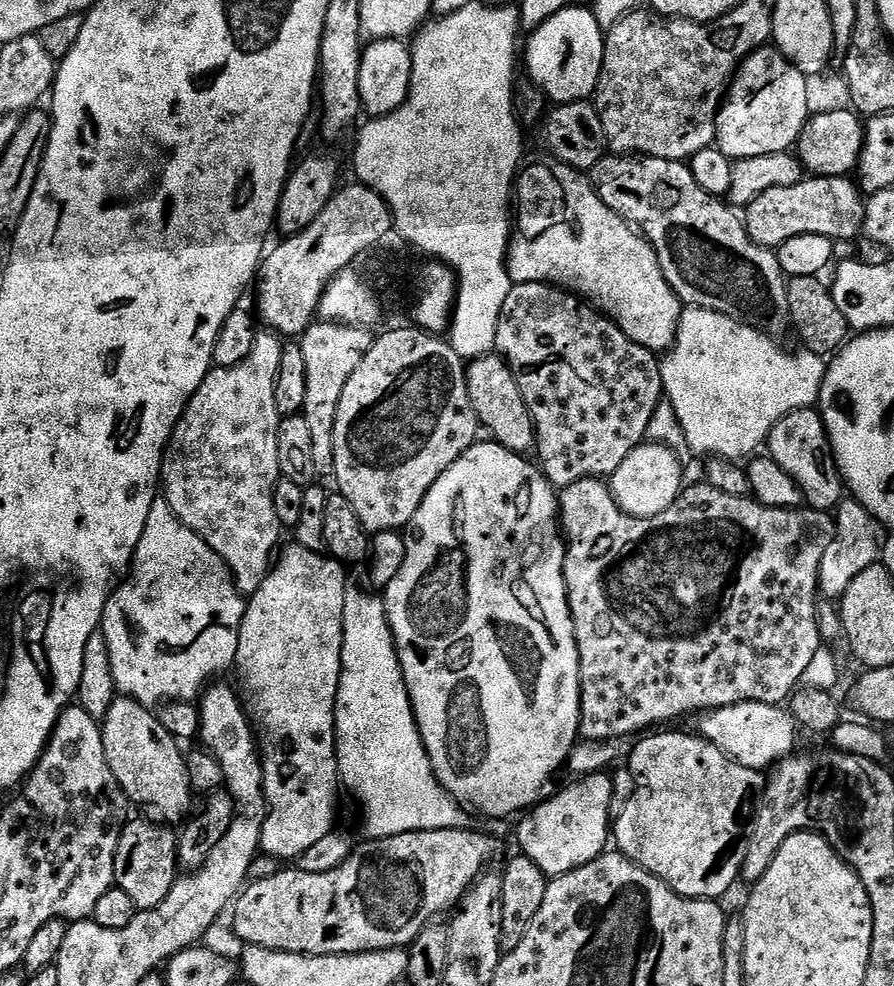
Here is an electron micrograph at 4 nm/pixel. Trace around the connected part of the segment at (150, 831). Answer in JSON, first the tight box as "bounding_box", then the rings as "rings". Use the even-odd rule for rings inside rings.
{"bounding_box":[114,823,178,910],"rings":[[[163,823],[140,824],[136,829],[125,831],[120,838],[118,854],[114,862],[116,871],[115,887],[126,890],[134,901],[137,910],[153,908],[170,894],[178,879],[178,861],[176,858],[177,833],[171,832]]]}

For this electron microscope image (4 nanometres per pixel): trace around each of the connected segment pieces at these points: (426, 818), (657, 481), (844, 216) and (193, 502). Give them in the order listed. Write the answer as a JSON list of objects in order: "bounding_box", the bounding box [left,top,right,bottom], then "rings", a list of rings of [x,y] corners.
[{"bounding_box":[336,587,469,840],"rings":[[[348,587],[346,606],[342,612],[344,641],[340,685],[336,695],[336,761],[343,787],[349,788],[360,799],[368,840],[385,840],[398,834],[422,830],[463,828],[469,823],[469,813],[438,782],[432,769],[432,760],[420,737],[420,727],[412,712],[396,643],[388,625],[383,595],[364,588]]]},{"bounding_box":[610,442,685,516],"rings":[[[645,442],[639,444],[630,453],[626,462],[618,466],[616,473],[610,477],[610,487],[621,512],[631,516],[657,516],[662,514],[676,499],[680,497],[685,487],[684,480],[685,465],[675,450],[664,444]]]},{"bounding_box":[742,175,865,250],"rings":[[[813,175],[794,186],[774,186],[774,190],[766,190],[766,194],[754,198],[754,202],[743,209],[742,219],[753,242],[779,250],[790,238],[798,238],[798,234],[818,234],[834,242],[859,237],[864,231],[865,207],[865,197],[855,179]]]},{"bounding_box":[163,330,285,597],"rings":[[[260,330],[256,334],[254,350],[250,350],[246,362],[238,362],[238,366],[229,368],[213,367],[177,422],[172,440],[164,452],[163,499],[186,527],[197,532],[228,563],[236,589],[245,597],[253,596],[262,586],[281,547],[282,525],[278,510],[274,510],[276,484],[282,479],[278,460],[282,417],[276,391],[285,347],[285,341],[277,333]]]}]

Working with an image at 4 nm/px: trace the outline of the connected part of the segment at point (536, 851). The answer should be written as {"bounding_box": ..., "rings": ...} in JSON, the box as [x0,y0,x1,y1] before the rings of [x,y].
{"bounding_box":[516,772,613,877],"rings":[[[604,772],[573,779],[569,788],[562,789],[549,800],[541,799],[521,819],[525,820],[516,828],[519,851],[546,877],[573,872],[604,855],[610,844],[610,825],[613,823],[610,816],[612,781],[613,777]]]}

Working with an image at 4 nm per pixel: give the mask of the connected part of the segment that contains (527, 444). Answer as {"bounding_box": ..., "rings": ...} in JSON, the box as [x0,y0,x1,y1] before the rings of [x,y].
{"bounding_box":[466,356,536,454],"rings":[[[480,356],[471,361],[466,368],[466,386],[479,427],[483,431],[485,428],[495,443],[521,454],[528,454],[528,451],[531,453],[535,449],[536,427],[532,415],[526,406],[526,398],[522,398],[522,390],[518,390],[518,382],[503,356]]]}

